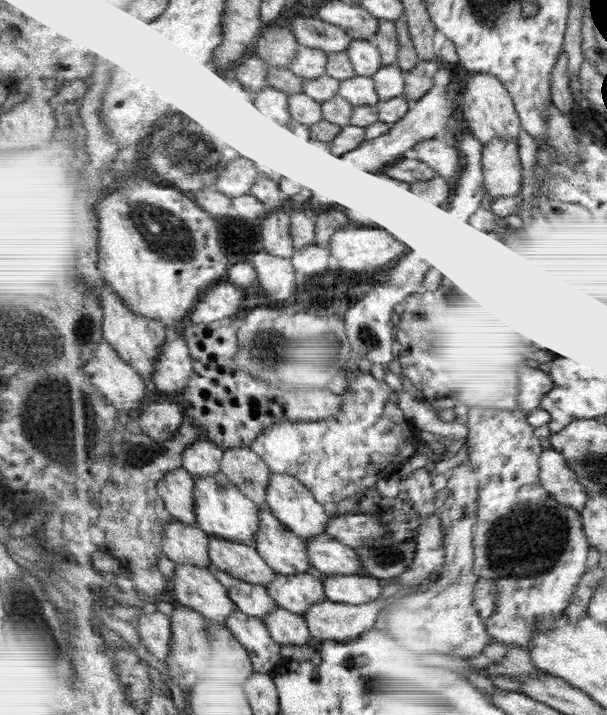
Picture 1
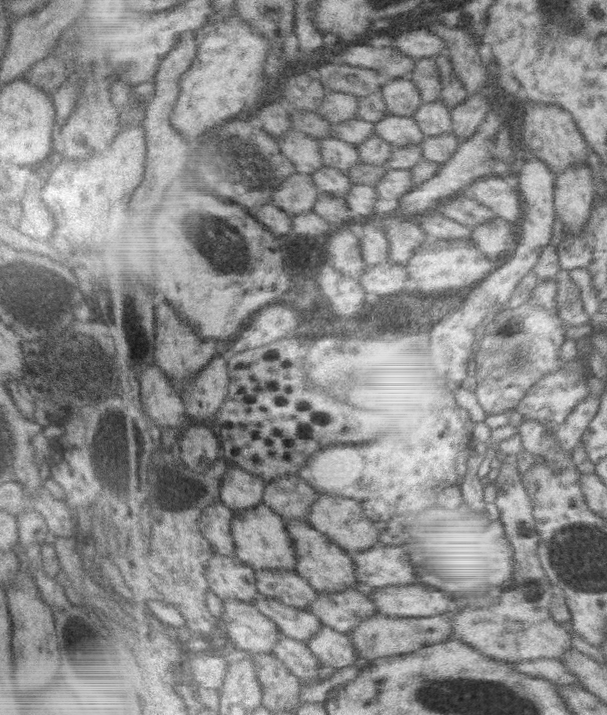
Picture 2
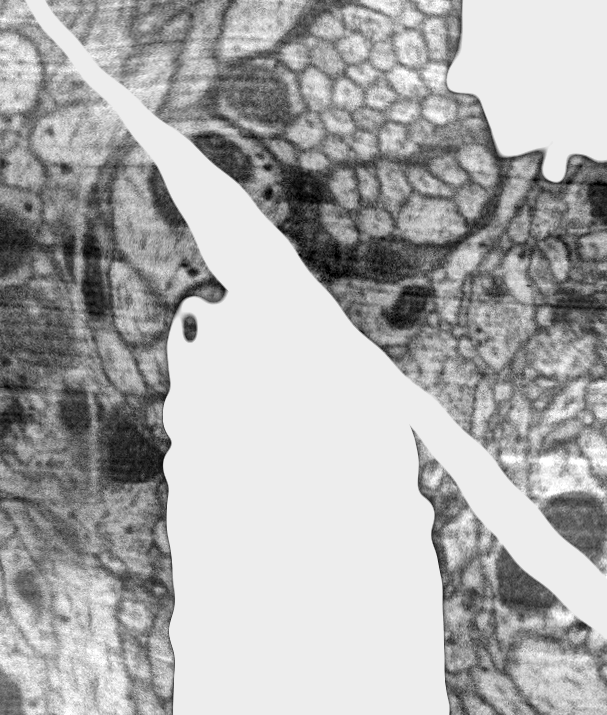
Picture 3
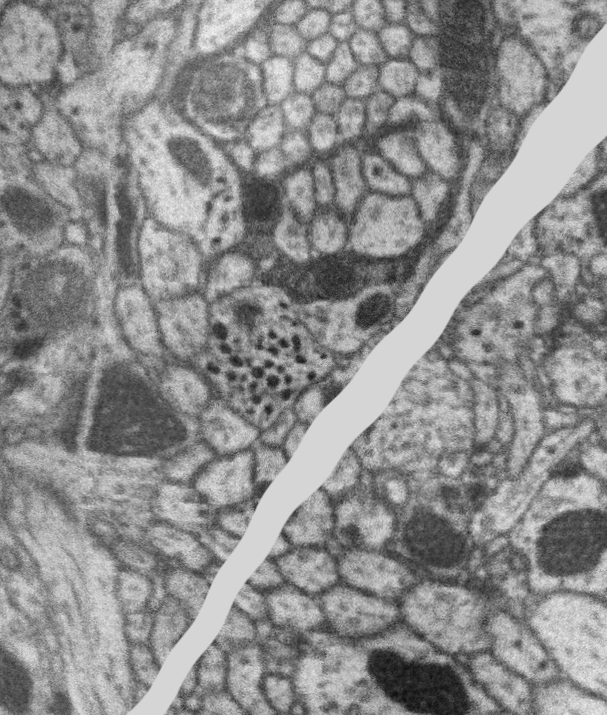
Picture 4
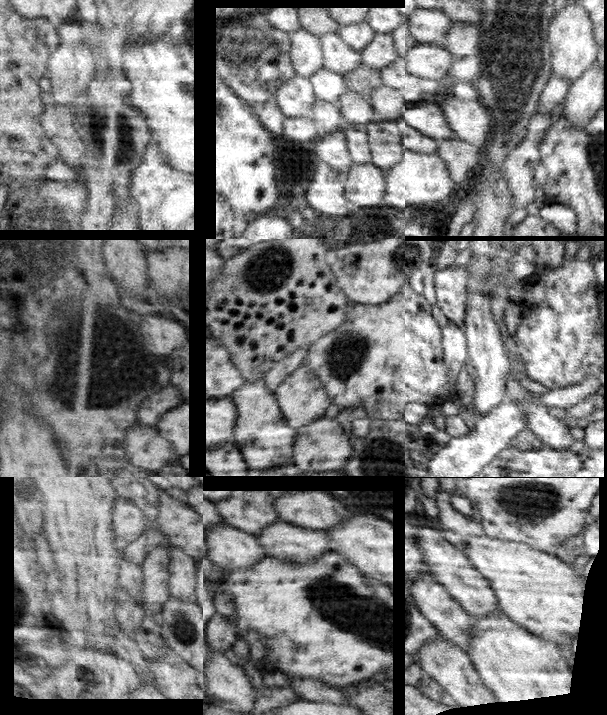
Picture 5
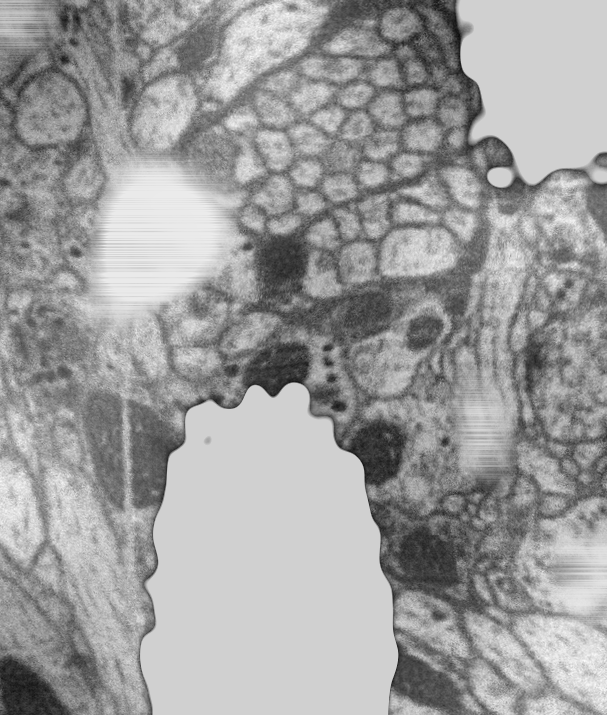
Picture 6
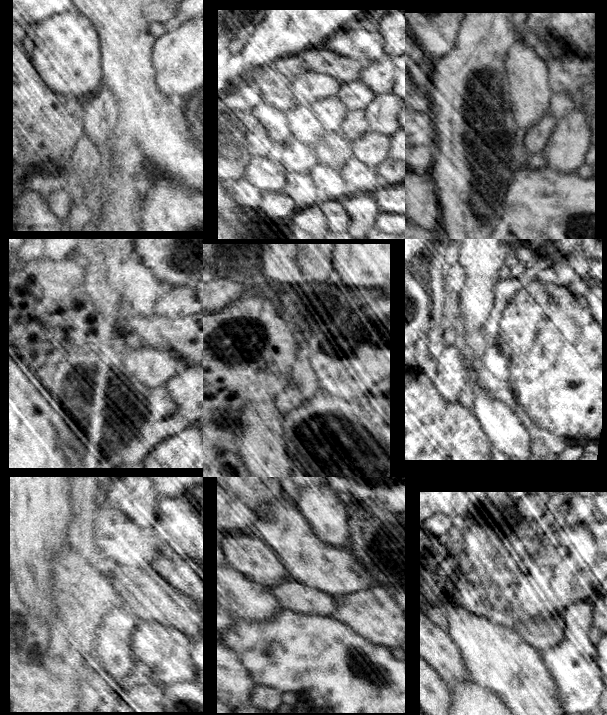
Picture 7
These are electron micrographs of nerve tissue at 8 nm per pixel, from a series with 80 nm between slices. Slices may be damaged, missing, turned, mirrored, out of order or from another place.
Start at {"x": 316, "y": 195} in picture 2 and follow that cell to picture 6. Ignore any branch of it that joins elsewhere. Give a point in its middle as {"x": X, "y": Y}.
{"x": 277, "y": 196}

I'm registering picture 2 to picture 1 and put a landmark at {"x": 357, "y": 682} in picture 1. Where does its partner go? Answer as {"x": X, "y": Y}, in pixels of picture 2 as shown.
{"x": 431, "y": 698}

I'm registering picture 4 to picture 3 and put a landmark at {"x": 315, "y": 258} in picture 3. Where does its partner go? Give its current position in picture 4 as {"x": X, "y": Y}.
{"x": 276, "y": 283}

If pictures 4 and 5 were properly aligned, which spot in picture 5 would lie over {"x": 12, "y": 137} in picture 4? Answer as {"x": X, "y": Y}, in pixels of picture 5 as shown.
{"x": 19, "y": 72}

